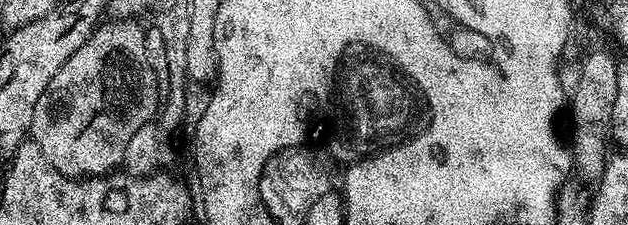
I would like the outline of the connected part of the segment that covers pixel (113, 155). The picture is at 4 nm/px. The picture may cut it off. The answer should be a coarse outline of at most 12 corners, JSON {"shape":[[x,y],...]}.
{"shape":[[135,19],[96,28],[33,107],[61,175],[108,176],[156,120]]}

